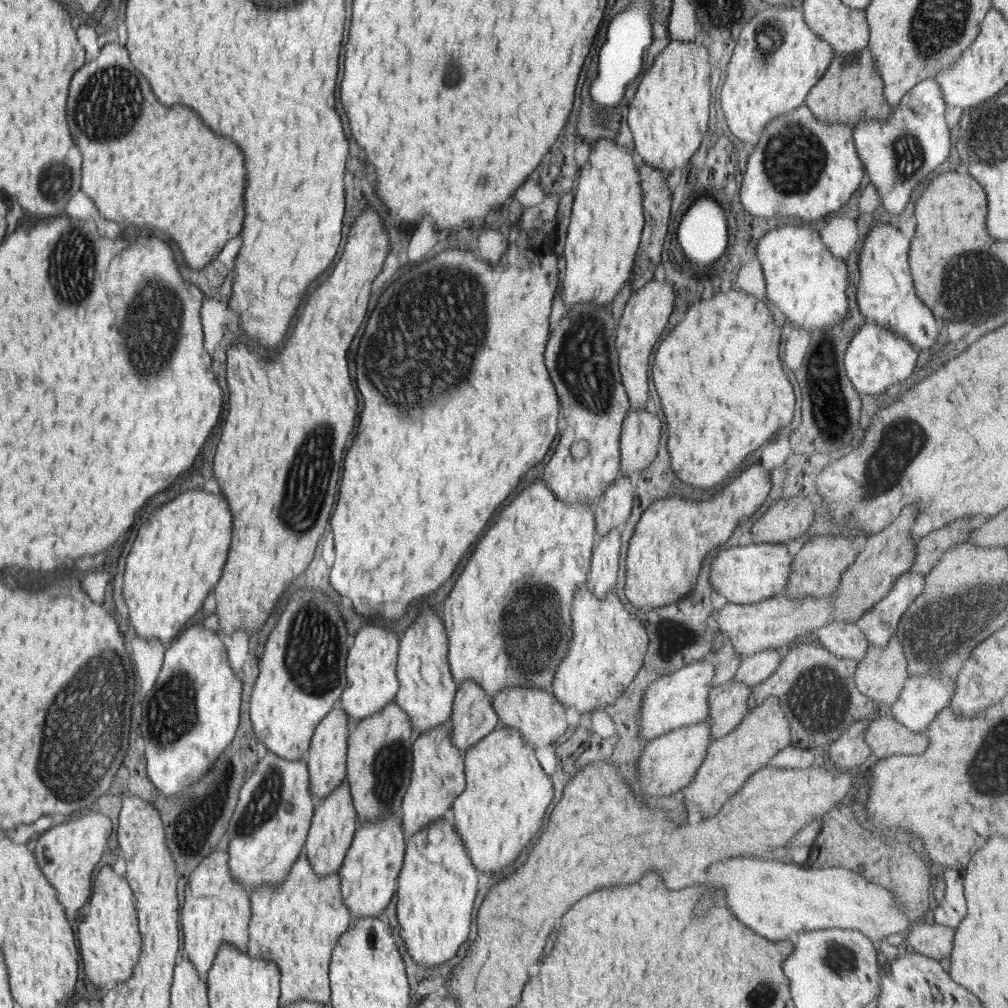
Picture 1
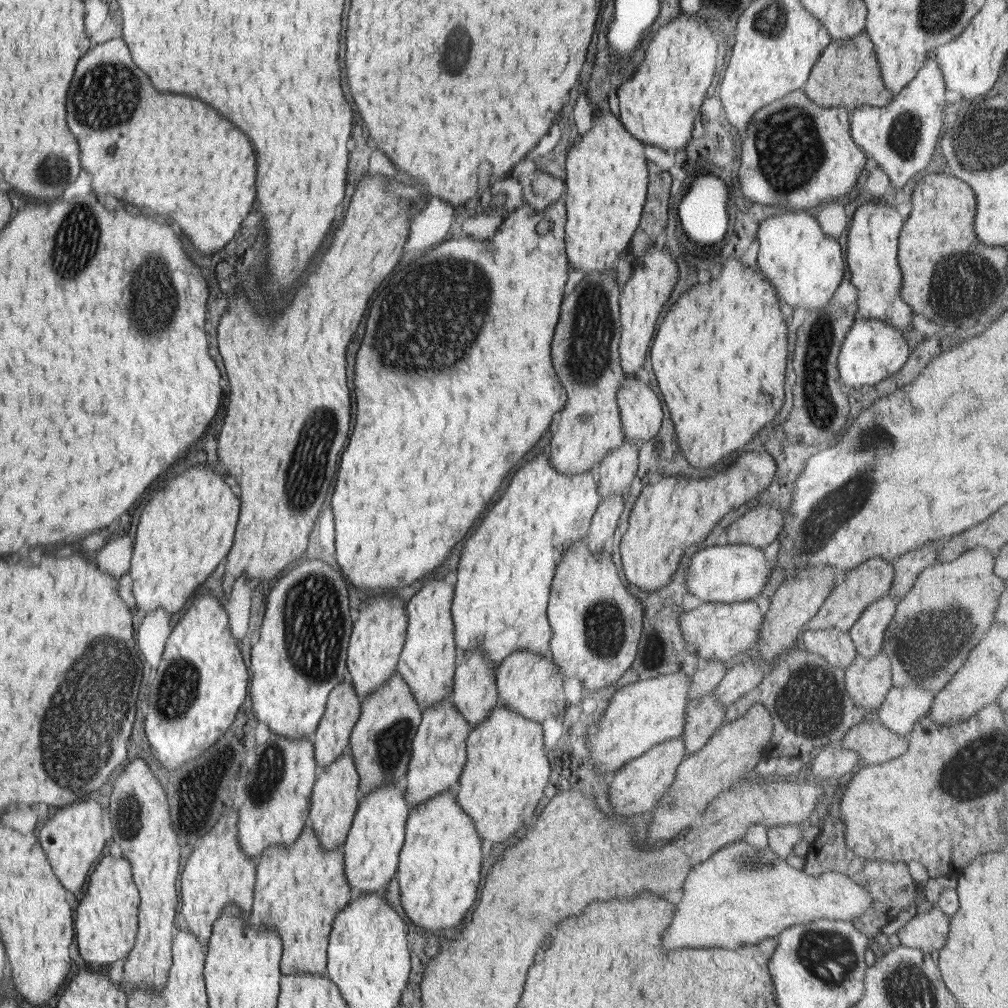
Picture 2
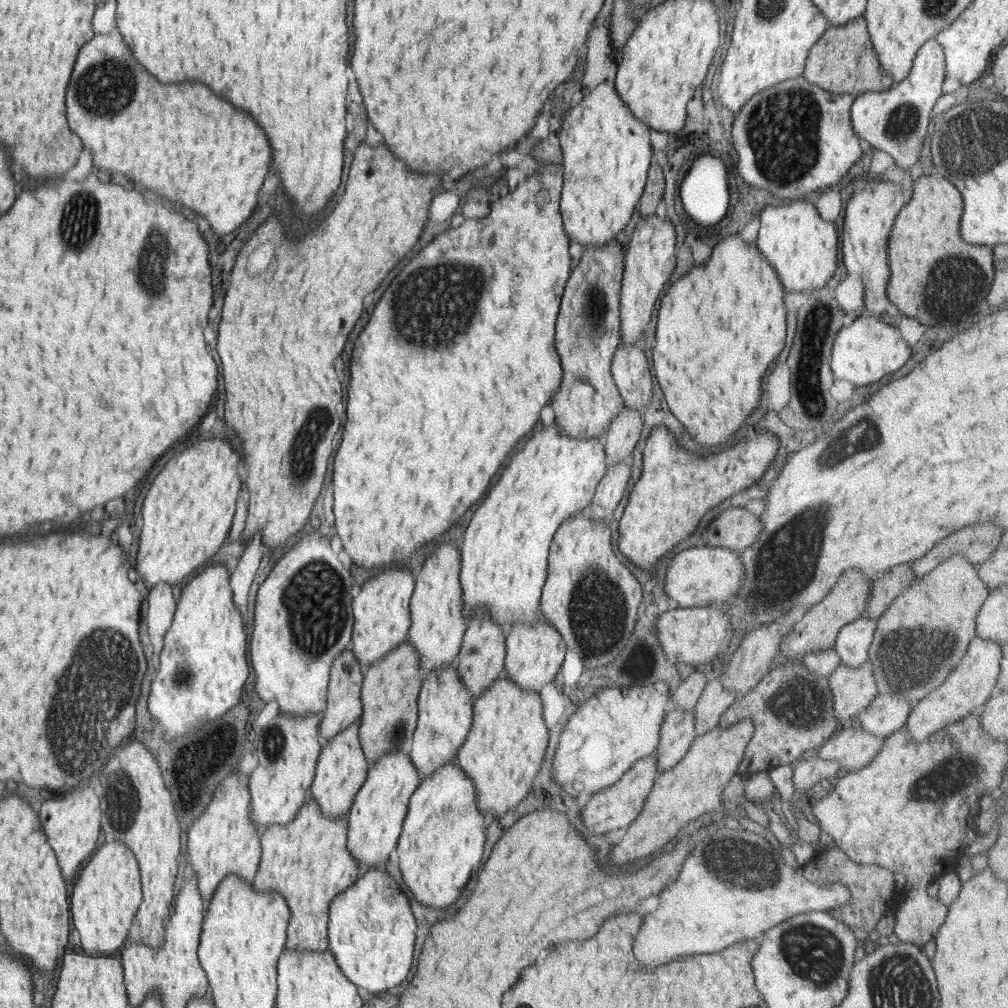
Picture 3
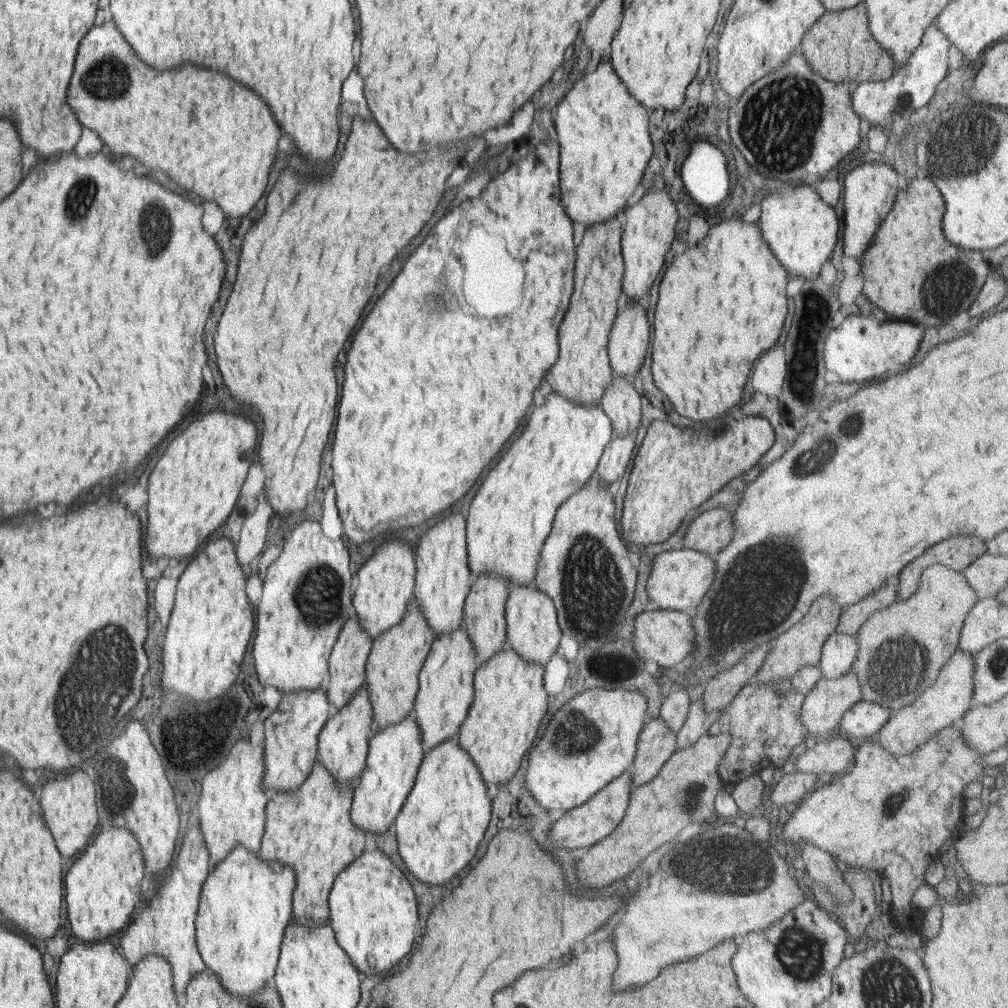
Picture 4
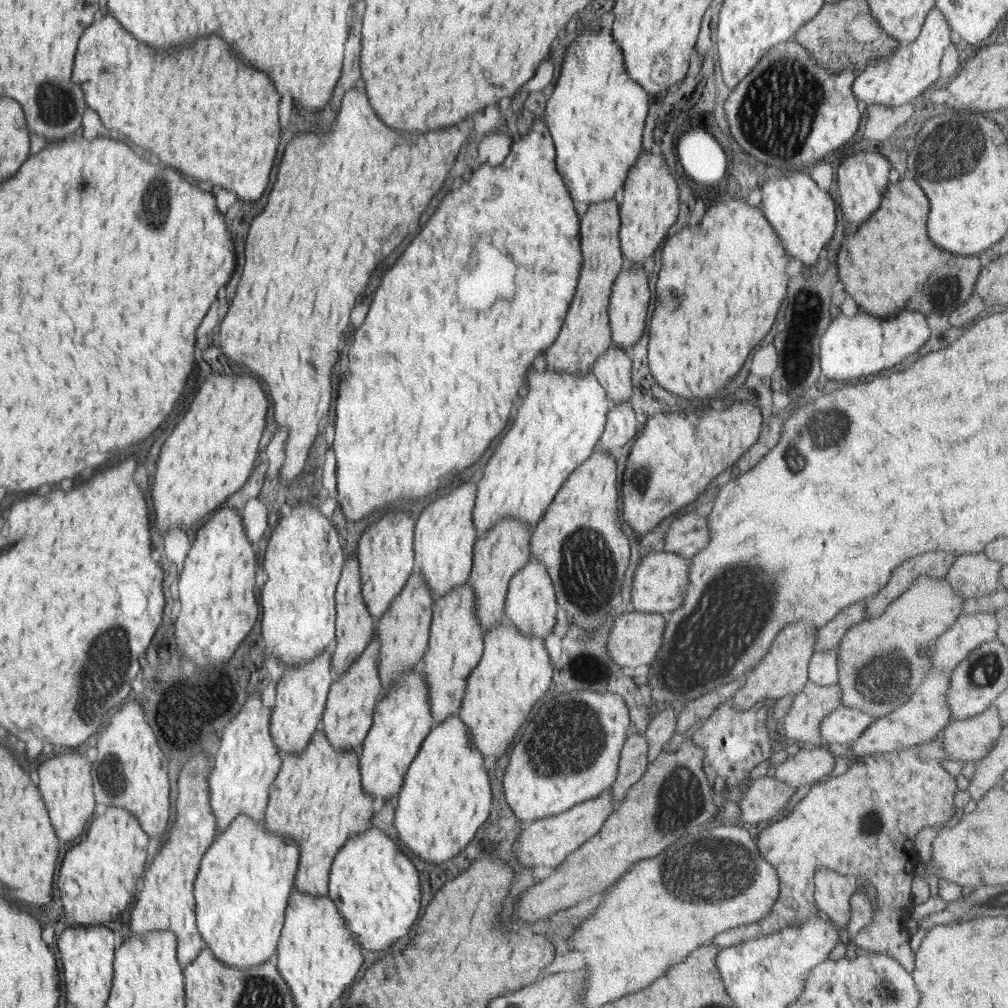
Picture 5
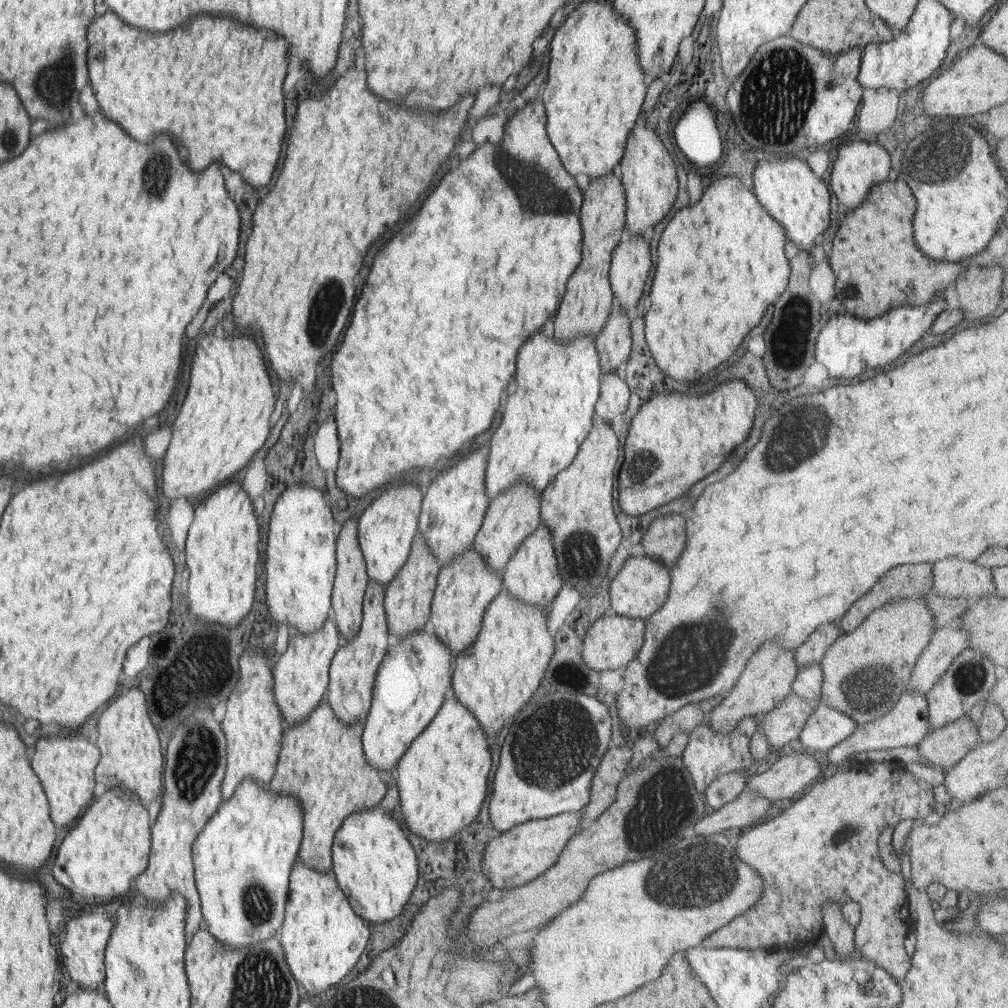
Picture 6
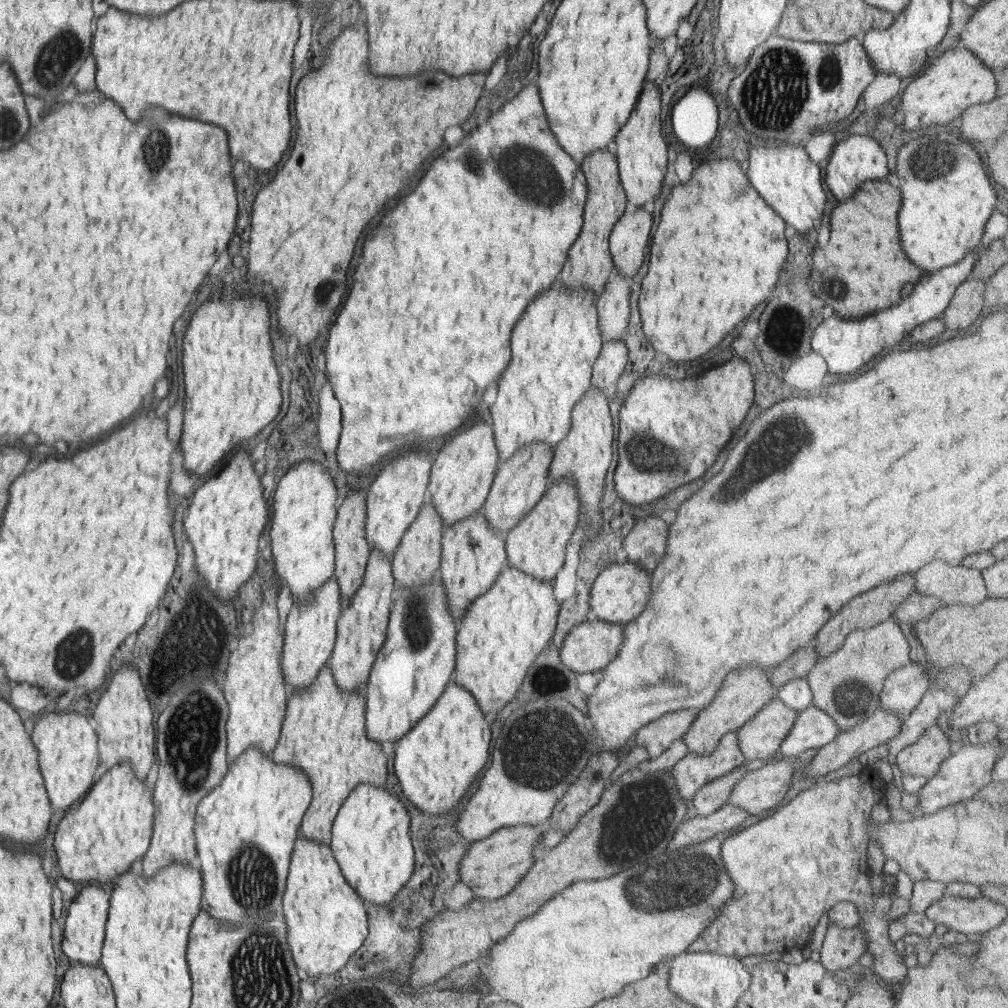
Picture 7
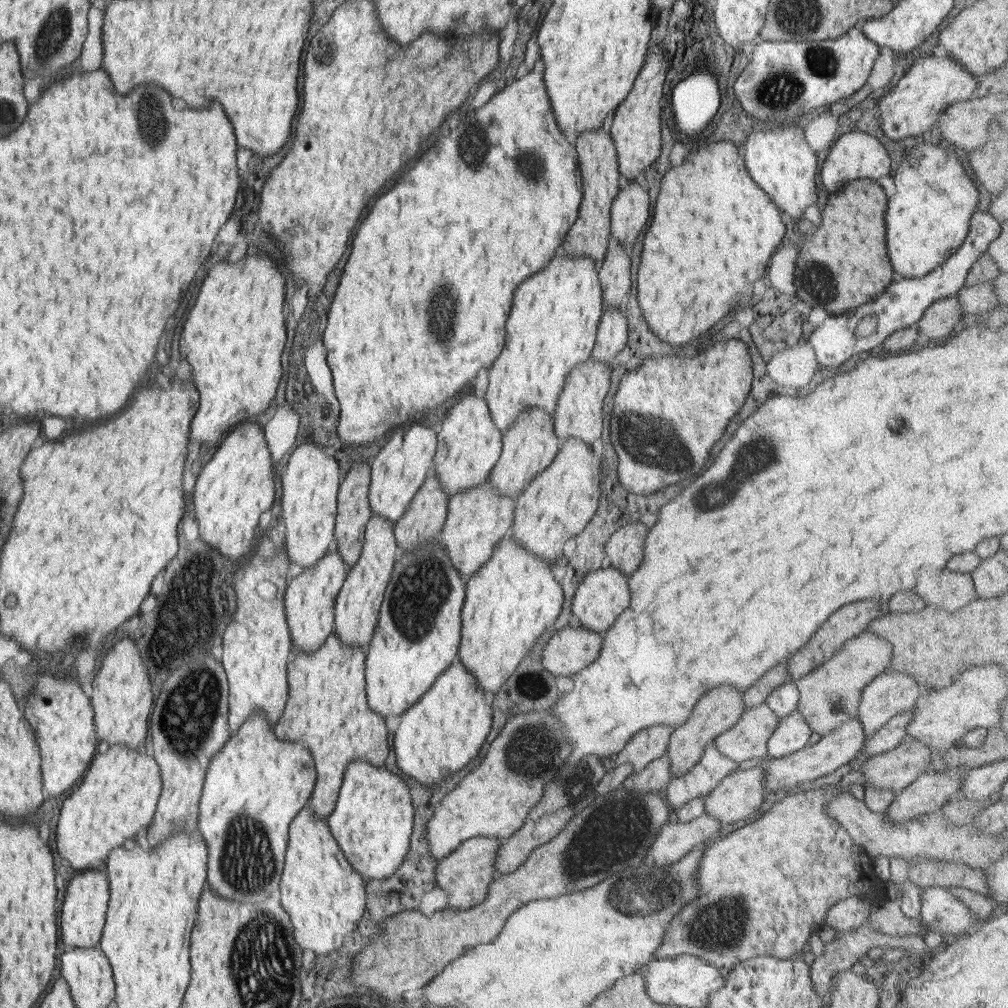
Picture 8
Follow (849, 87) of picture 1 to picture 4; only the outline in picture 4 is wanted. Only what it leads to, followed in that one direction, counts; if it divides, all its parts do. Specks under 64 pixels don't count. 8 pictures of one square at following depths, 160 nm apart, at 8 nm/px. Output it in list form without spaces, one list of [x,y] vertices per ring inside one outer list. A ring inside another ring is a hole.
[[[863,2],[842,10],[827,10],[806,32],[801,44],[810,68],[832,82],[854,87],[866,80],[888,80],[896,72],[891,54],[870,33]]]

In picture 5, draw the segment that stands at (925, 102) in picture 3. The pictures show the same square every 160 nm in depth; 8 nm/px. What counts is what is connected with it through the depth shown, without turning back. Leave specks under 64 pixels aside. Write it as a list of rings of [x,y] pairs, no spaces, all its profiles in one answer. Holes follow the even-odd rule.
[[[935,6],[928,13],[922,31],[914,42],[899,44],[892,55],[882,57],[882,60],[871,60],[870,64],[857,74],[851,86],[854,96],[866,106],[883,104],[899,107],[919,100],[924,90],[938,81],[944,50],[951,43],[950,34],[951,28],[946,17]]]

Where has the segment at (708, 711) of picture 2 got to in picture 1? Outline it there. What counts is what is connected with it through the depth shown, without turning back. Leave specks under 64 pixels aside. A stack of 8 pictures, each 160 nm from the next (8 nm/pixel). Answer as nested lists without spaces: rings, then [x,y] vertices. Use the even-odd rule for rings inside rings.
[[[730,680],[710,691],[710,740],[721,738],[734,731],[748,715],[748,699],[755,687]]]

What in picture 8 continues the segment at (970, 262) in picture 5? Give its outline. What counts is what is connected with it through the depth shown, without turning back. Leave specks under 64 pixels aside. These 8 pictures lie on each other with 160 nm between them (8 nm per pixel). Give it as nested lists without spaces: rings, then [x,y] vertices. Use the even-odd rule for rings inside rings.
[[[872,179],[852,180],[842,191],[831,195],[827,205],[821,211],[822,223],[818,226],[816,234],[813,234],[812,242],[808,242],[802,248],[796,260],[794,286],[798,286],[798,290],[793,294],[795,300],[804,300],[812,308],[824,308],[829,315],[840,316],[861,304],[870,303],[870,300],[882,295],[886,287],[897,280],[893,278],[894,270],[890,266],[890,258],[886,252],[884,218],[888,201],[889,197],[882,186]]]

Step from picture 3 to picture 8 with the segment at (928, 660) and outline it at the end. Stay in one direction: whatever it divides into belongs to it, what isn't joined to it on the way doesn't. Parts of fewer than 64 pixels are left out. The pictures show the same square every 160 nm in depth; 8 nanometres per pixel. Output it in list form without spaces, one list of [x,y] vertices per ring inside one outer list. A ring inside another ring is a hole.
[[[868,630],[848,639],[828,660],[795,681],[800,691],[796,712],[802,714],[810,728],[821,734],[830,733],[830,730],[838,728],[840,724],[855,720],[864,687],[890,668],[892,648],[888,640]]]

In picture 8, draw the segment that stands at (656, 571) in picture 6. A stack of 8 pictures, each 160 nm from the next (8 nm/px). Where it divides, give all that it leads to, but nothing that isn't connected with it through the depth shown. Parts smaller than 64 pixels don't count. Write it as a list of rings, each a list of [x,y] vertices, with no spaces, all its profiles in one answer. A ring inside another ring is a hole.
[[[609,567],[588,573],[575,590],[572,603],[574,624],[603,634],[616,622],[618,616],[630,606],[631,592],[628,575]]]

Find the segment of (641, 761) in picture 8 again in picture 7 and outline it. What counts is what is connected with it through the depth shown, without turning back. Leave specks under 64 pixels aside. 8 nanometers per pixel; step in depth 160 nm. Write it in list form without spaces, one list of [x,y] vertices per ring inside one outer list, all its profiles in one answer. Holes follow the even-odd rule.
[[[682,710],[667,713],[664,717],[646,724],[633,737],[631,746],[646,748],[650,759],[660,756],[674,740],[681,739],[688,733],[690,724],[694,723],[699,710]]]

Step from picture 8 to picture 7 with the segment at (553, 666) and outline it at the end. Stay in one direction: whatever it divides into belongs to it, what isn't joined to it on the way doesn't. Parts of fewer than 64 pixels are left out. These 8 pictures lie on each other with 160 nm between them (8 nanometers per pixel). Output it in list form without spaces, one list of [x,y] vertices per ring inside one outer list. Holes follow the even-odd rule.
[[[590,618],[576,625],[565,636],[561,646],[560,658],[570,670],[577,674],[596,670],[602,671],[612,662],[612,659],[617,658],[624,639],[625,625]]]

